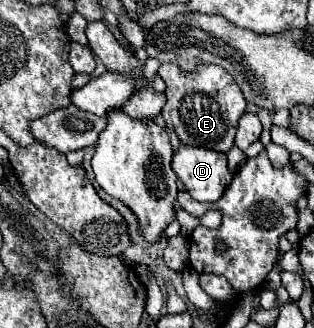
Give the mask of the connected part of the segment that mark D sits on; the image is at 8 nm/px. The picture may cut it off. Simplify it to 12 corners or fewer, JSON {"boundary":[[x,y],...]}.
{"boundary":[[175,152],[173,170],[197,202],[217,202],[233,178],[223,152]]}

